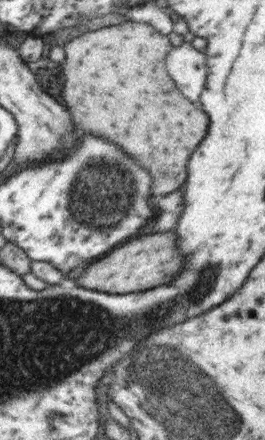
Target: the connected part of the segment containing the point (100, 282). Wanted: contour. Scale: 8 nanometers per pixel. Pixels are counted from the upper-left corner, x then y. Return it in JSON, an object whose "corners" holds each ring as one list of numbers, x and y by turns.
{"corners":[[148,232,140,234,141,238,131,238,121,248,105,254,103,260,91,263,75,281,79,287,96,292,139,292,149,288,169,284,184,269,186,262,176,247,177,235,169,232]]}

